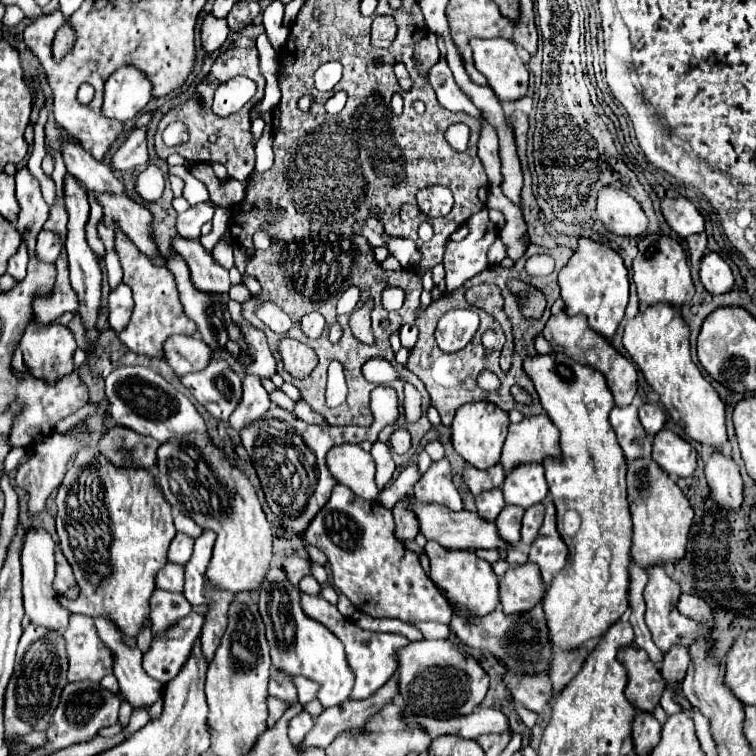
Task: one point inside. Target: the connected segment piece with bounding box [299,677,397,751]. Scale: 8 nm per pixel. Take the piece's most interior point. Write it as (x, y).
(352, 713)

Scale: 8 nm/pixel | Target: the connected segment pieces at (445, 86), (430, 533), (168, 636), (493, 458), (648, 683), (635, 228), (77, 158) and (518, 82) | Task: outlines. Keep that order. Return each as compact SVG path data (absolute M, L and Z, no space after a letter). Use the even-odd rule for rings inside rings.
M441 57L437 61L437 65L429 71L429 83L431 83L431 87L437 93L437 101L445 109L461 111L461 113L467 113L473 119L481 121L481 111L471 103L471 99L453 81L453 75L451 75L451 69L449 69L445 57Z
M415 497L411 499L411 509L419 517L419 531L431 539L441 543L447 549L495 549L495 551L509 551L509 545L501 541L501 535L497 533L497 525L491 521L485 521L479 517L479 513L473 511L451 511L445 509L445 505L435 503L421 503Z
M191 611L167 633L153 639L151 649L143 655L145 673L161 681L163 685L169 683L189 659L195 641L201 637L203 625L205 625L205 615Z
M477 401L477 403L465 403L453 419L453 433L451 433L451 443L455 447L455 451L473 467L477 469L489 469L491 465L499 463L501 457L501 447L507 435L507 427L509 427L509 417L503 409L499 409L493 403L487 401Z
M633 645L621 649L621 665L625 665L629 677L625 689L627 701L641 711L653 711L665 689L659 669L647 659L643 649L635 649Z
M611 187L599 191L597 217L607 231L623 237L639 237L647 229L647 217L639 203L625 191Z
M69 141L61 147L69 175L77 177L87 191L93 193L121 193L127 195L125 185L113 175L107 163L95 161L87 151L83 151L75 141Z
M471 39L473 61L501 103L519 101L527 93L529 71L517 47L505 39Z

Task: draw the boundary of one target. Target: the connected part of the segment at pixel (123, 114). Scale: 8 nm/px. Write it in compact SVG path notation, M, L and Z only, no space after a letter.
M121 67L109 79L105 87L105 101L101 107L103 117L115 121L131 121L151 101L151 83L135 67Z

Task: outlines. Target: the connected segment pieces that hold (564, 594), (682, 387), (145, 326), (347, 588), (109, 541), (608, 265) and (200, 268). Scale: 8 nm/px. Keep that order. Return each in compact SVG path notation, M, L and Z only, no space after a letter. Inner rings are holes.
M563 353L527 357L523 365L535 383L543 411L559 429L561 445L561 461L545 461L543 467L557 509L559 535L569 547L569 557L543 597L543 609L553 647L575 649L589 643L589 639L601 637L629 609L633 525L625 491L627 461L609 425L609 411L615 403L599 371L579 365ZM567 509L575 509L581 515L581 529L573 537L561 533L561 521Z
M667 303L647 307L625 325L623 345L633 363L645 375L647 383L653 387L655 393L659 393L659 403L667 409L671 421L685 429L685 435L689 439L721 451L727 443L725 403L721 401L713 385L703 377L699 367L693 363L689 349L689 327L679 311Z
M115 231L115 253L119 255L119 261L123 267L123 283L131 287L133 301L135 301L131 321L121 331L119 339L123 345L127 345L131 351L135 351L139 355L165 359L165 353L161 349L161 345L165 345L165 337L197 333L197 325L193 325L193 321L189 321L189 317L183 311L173 273L169 273L169 269L165 269L165 267L153 265L153 261L149 257L145 257L133 245L133 241L129 241L129 237L125 237L125 233L121 233L121 231Z
M335 485L327 505L311 521L305 541L327 555L335 589L347 595L357 611L371 617L401 619L409 625L421 621L449 625L451 605L425 575L417 553L397 543L393 529L393 515L379 501L365 501L349 487Z
M83 447L59 487L57 509L59 545L81 589L75 601L61 597L61 603L71 613L109 617L121 633L137 637L149 619L155 575L165 567L169 543L177 533L153 473L115 469L97 449Z
M579 239L575 255L559 271L559 287L561 299L565 303L565 313L583 313L593 331L603 335L607 341L613 341L613 335L623 321L625 307L629 301L629 279L623 259L605 245L599 245L589 239Z
M175 237L173 249L185 259L191 271L193 287L201 293L229 293L229 271L223 269L211 253L207 253L199 241Z

